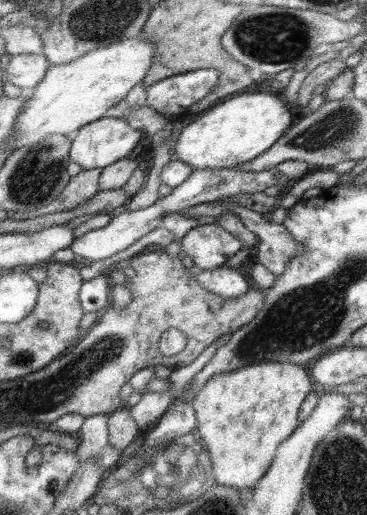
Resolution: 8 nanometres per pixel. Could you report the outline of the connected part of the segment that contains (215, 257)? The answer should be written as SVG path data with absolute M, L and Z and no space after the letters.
M217 224L195 226L185 232L180 241L181 249L201 270L221 267L242 248L239 239L221 232Z

